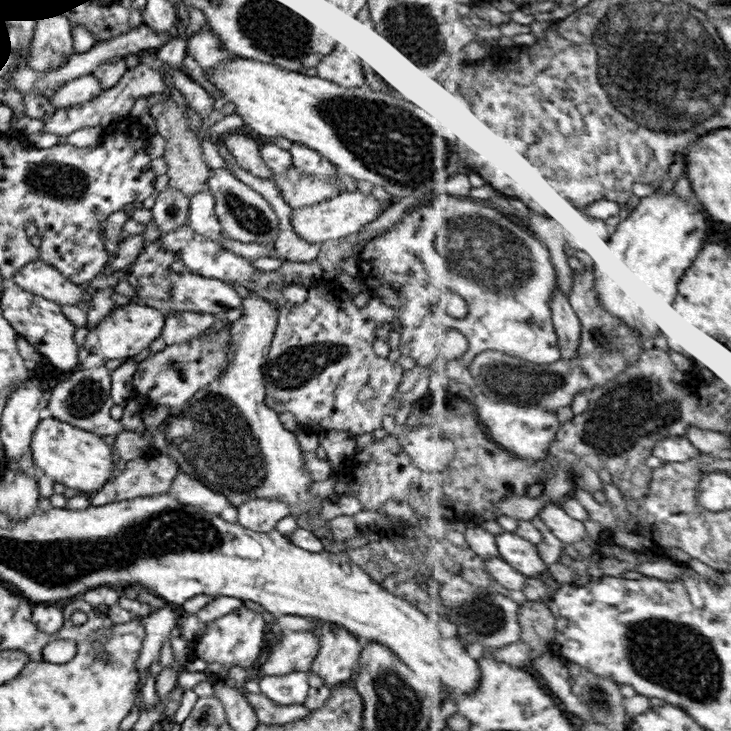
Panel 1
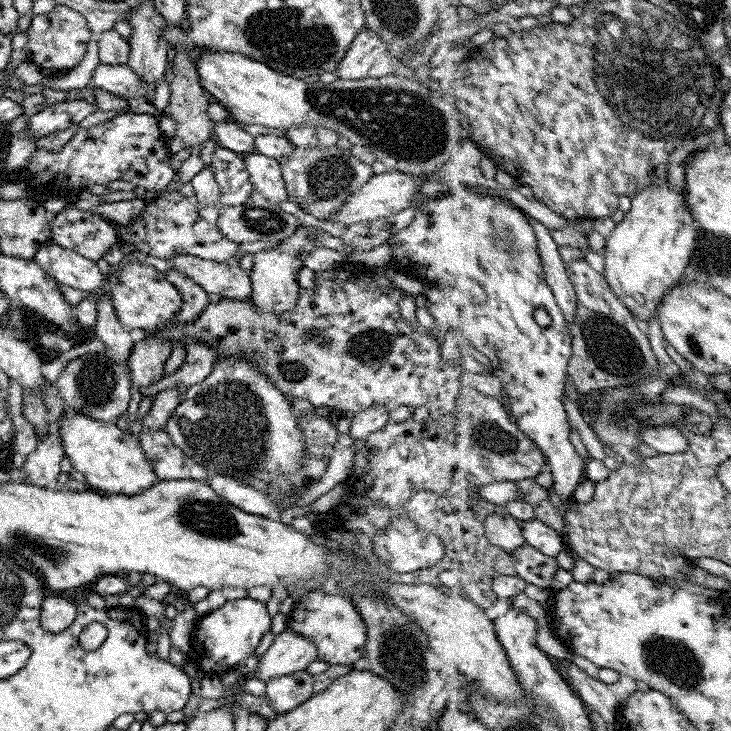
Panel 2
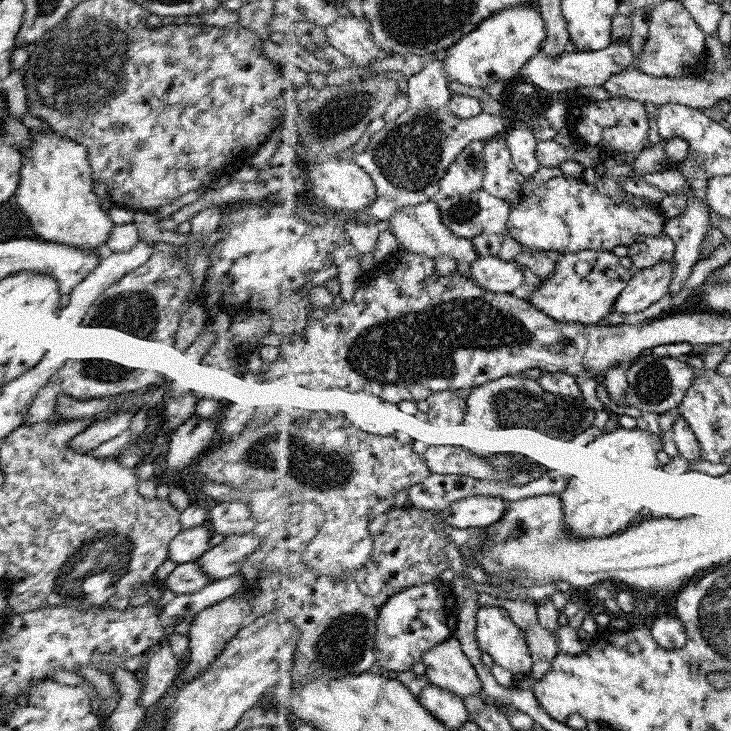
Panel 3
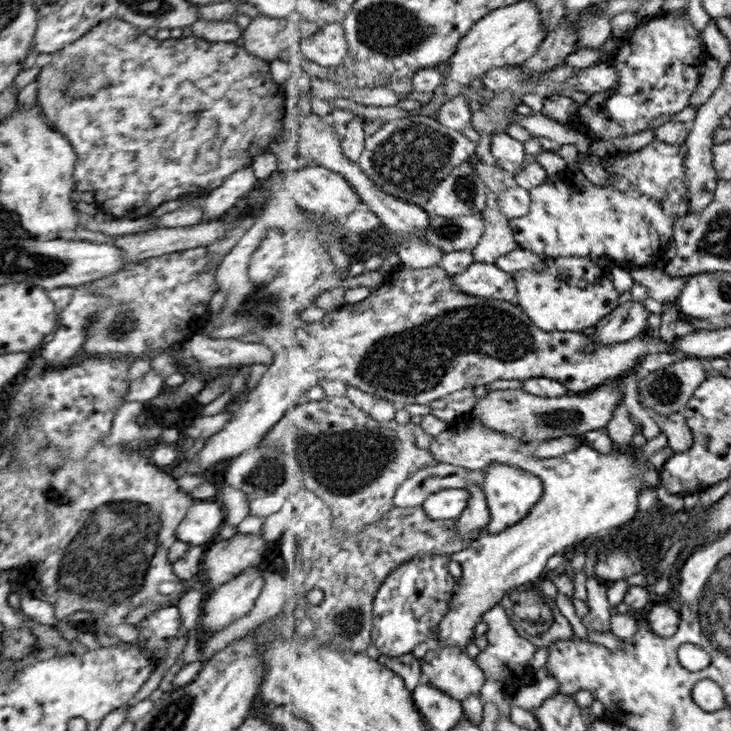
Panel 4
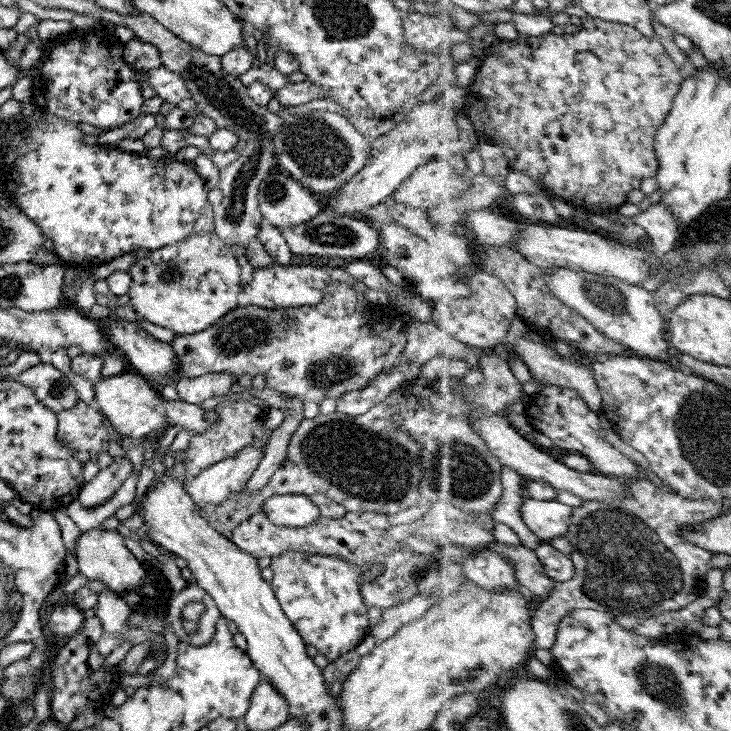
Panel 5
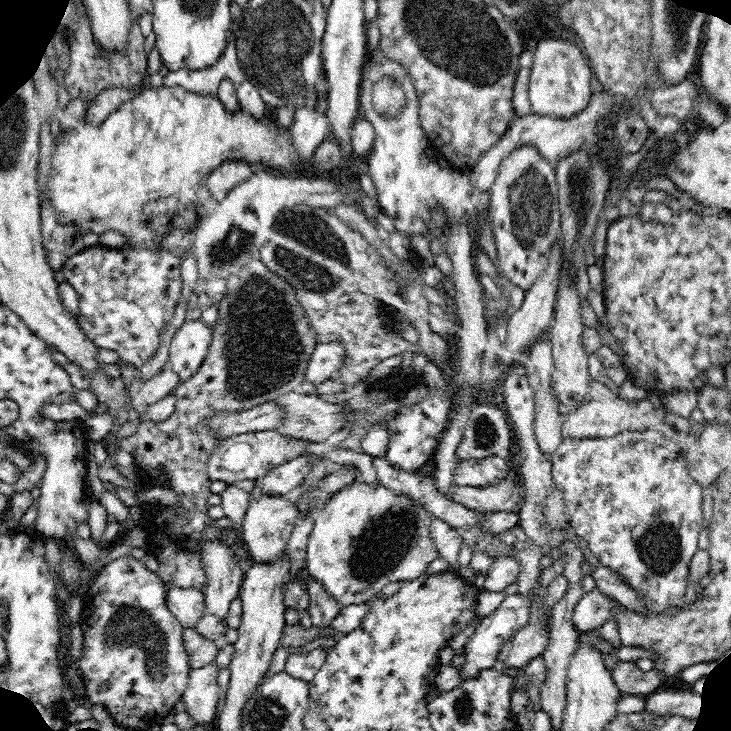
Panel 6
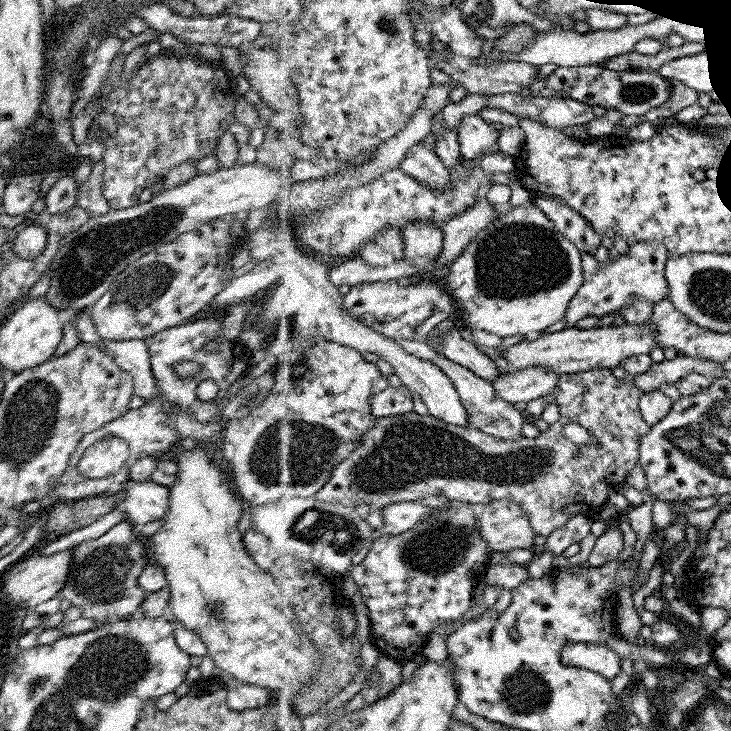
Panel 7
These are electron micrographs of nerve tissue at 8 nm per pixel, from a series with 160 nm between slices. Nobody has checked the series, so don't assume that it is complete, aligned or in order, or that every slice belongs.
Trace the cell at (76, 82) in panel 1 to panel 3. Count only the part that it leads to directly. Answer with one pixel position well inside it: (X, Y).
(580, 69)

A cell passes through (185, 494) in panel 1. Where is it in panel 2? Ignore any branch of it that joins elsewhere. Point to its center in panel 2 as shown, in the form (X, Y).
(247, 499)

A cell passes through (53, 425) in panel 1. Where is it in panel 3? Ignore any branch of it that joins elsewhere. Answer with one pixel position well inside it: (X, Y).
(601, 500)

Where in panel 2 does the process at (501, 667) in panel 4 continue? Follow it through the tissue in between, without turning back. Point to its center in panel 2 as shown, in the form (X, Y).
(228, 636)

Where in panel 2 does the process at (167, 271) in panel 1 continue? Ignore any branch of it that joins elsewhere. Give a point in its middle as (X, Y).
(229, 282)

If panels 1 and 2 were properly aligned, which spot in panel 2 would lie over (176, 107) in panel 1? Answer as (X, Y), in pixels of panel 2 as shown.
(184, 107)

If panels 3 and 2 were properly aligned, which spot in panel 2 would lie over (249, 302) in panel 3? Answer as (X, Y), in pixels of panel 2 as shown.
(500, 309)

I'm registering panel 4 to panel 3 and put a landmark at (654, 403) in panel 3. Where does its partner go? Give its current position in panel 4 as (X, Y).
(657, 411)

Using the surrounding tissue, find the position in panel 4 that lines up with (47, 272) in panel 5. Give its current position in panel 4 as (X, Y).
(679, 277)

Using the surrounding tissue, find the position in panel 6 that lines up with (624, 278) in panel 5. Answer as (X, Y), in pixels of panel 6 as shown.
(558, 185)

